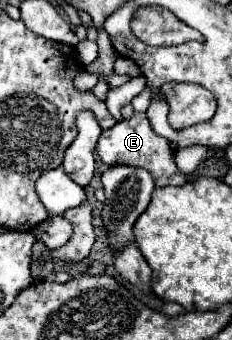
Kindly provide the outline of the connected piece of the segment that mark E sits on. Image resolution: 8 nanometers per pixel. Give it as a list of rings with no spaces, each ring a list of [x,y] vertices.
[[[134,113],[134,117],[130,121],[120,121],[116,123],[112,129],[104,131],[96,143],[96,149],[98,157],[102,159],[102,163],[106,165],[118,165],[118,163],[124,163],[124,165],[132,165],[132,167],[142,167],[146,169],[156,187],[166,187],[166,185],[182,185],[186,183],[186,175],[182,175],[178,169],[176,169],[176,163],[174,163],[174,151],[170,147],[170,143],[166,143],[164,137],[158,136],[150,127],[146,113]]]

